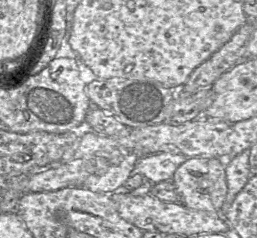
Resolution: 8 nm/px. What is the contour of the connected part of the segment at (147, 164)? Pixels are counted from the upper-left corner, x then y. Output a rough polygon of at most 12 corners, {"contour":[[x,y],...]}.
{"contour":[[157,153],[137,160],[133,173],[153,184],[171,180],[187,160]]}

